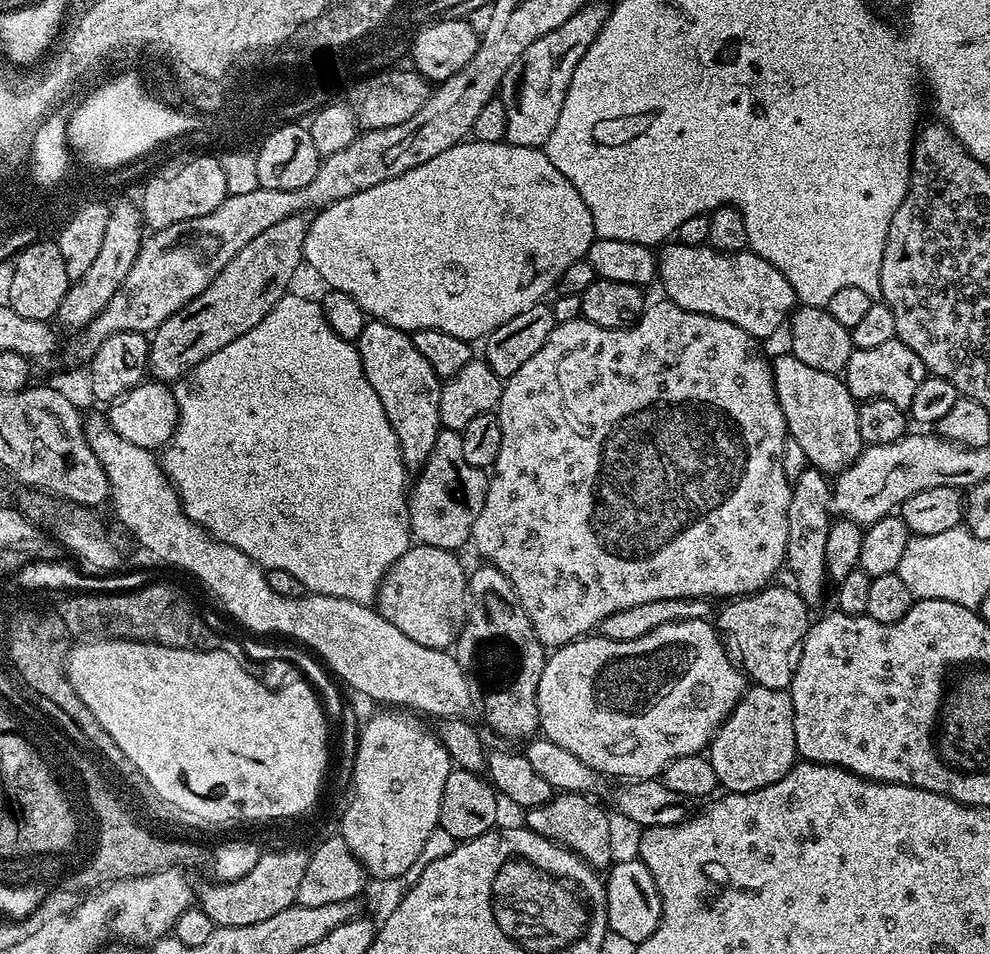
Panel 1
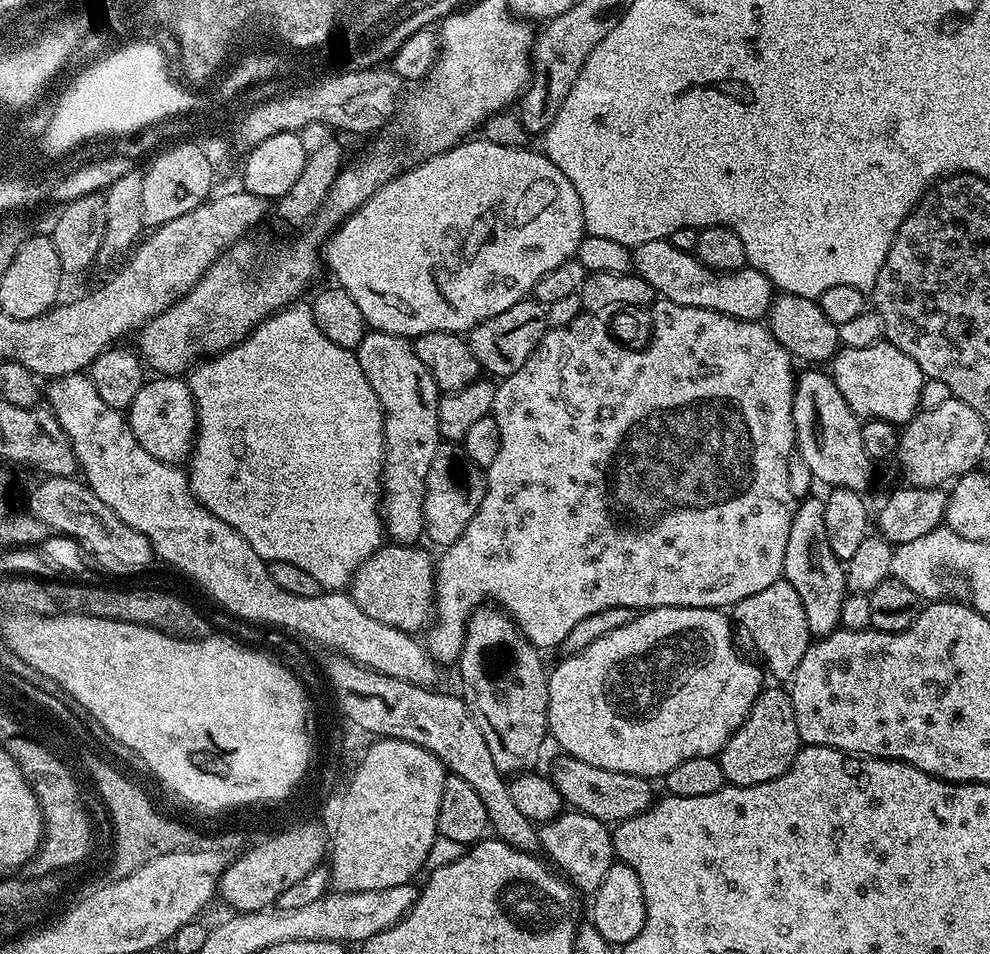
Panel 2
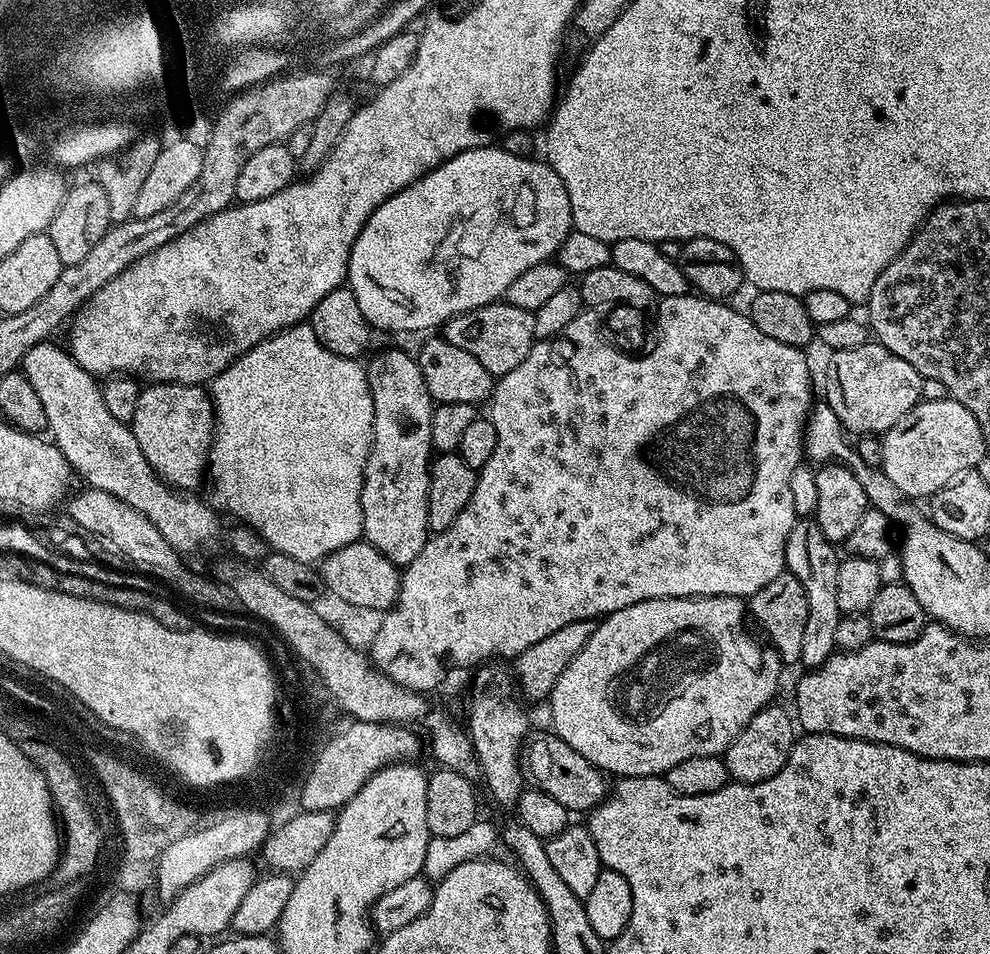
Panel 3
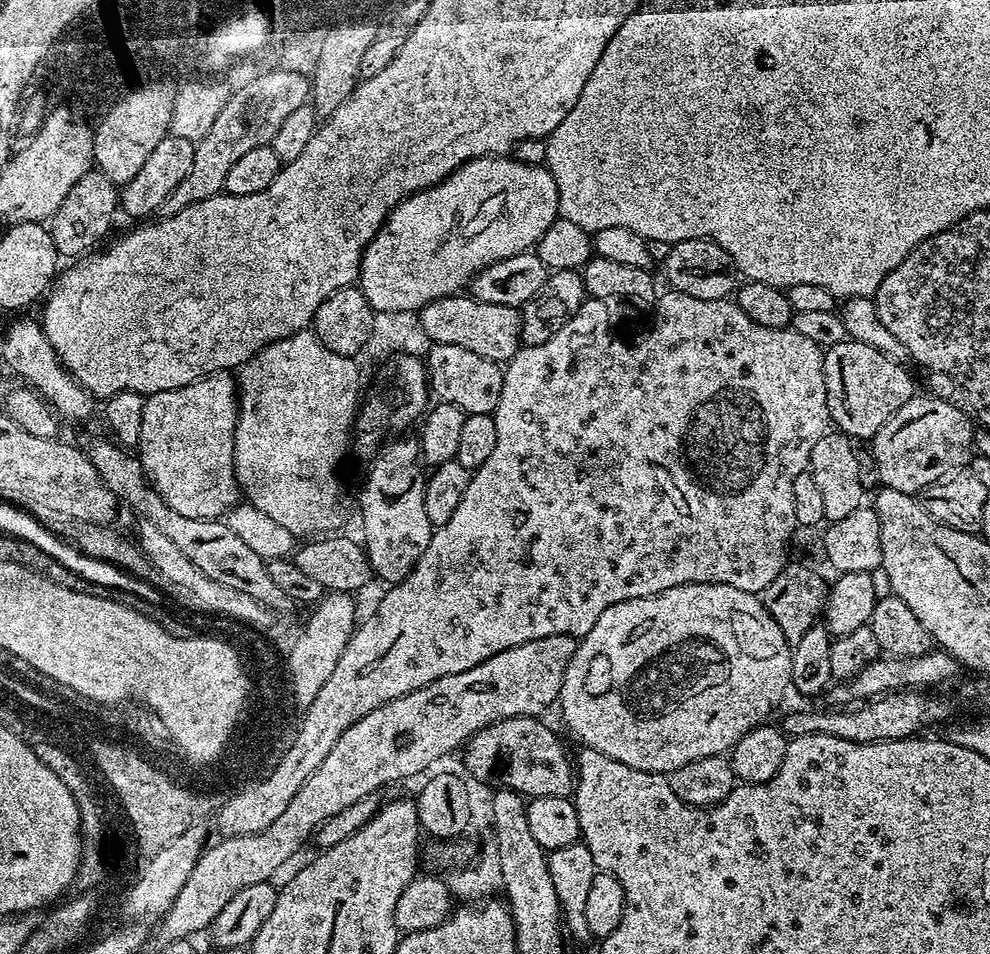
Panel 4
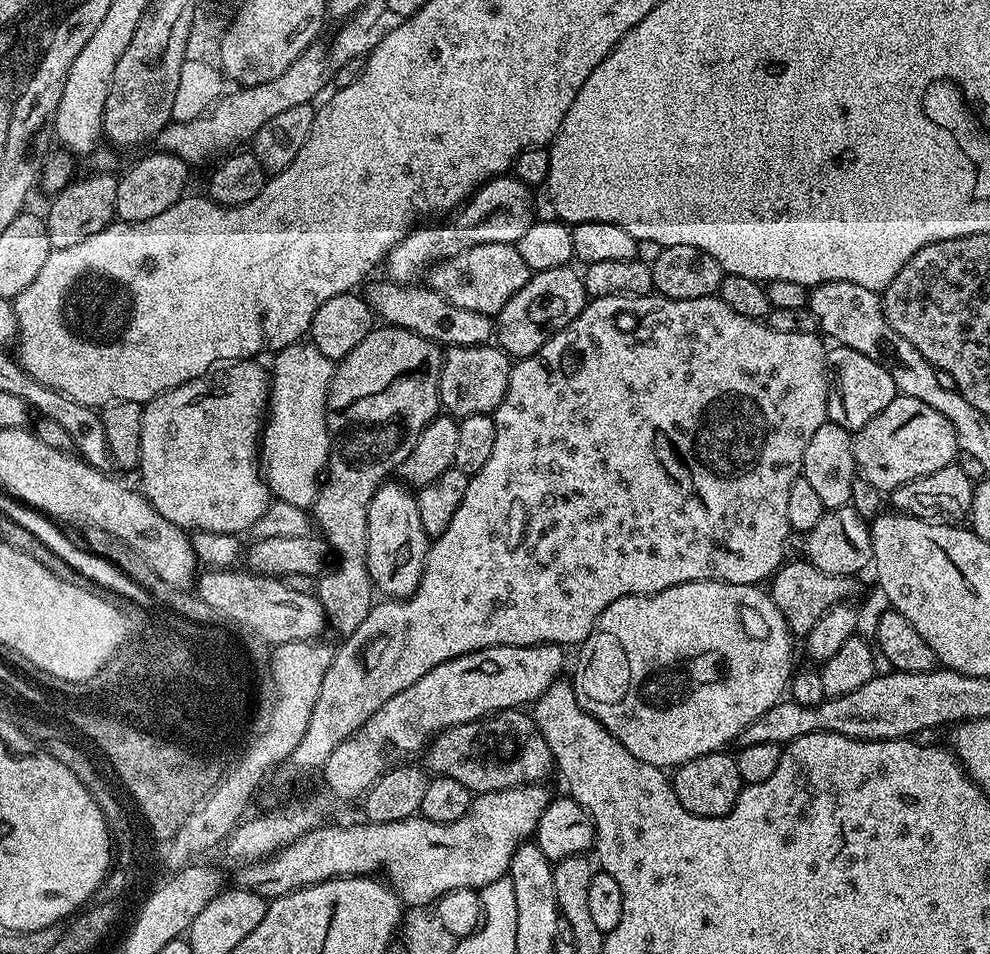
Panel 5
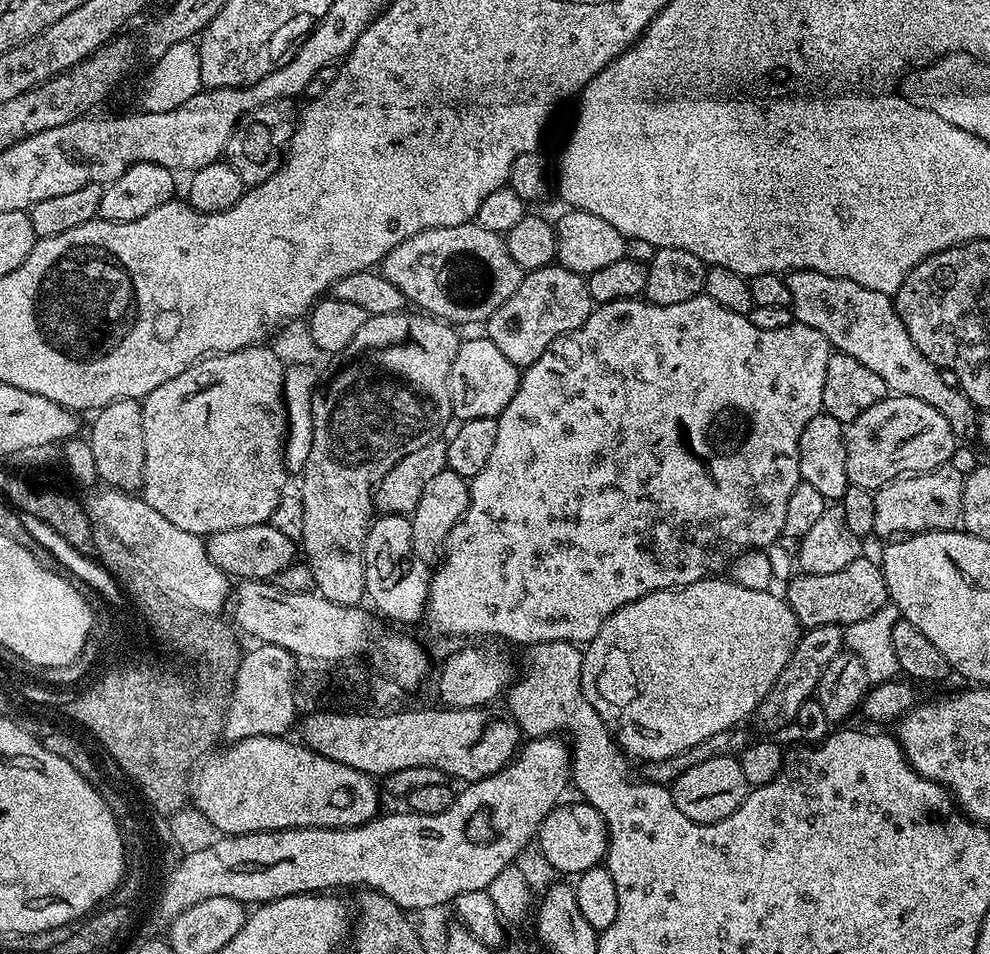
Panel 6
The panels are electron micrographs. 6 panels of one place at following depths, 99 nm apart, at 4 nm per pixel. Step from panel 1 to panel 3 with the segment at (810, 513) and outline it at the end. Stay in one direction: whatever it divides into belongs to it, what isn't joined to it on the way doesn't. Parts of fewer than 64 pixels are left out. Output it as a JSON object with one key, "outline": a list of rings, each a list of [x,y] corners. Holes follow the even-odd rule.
{"outline":[[[797,519],[794,530],[790,530],[790,538],[786,538],[786,550],[784,551],[784,566],[791,576],[796,576],[806,594],[806,626],[802,630],[802,642],[800,643],[799,663],[805,664],[805,669],[811,670],[822,666],[832,653],[837,651],[834,637],[838,631],[838,622],[841,618],[838,606],[838,566],[841,557],[836,556],[837,549],[822,534],[822,530],[816,525],[815,519]]]}

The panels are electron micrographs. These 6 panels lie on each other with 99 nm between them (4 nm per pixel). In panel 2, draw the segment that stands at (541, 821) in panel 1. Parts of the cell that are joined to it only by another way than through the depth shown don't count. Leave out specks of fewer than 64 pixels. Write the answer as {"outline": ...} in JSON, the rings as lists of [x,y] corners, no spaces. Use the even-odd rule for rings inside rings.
{"outline":[[[565,810],[550,822],[539,825],[538,831],[540,847],[545,853],[548,851],[547,859],[563,873],[577,893],[591,894],[598,890],[598,886],[602,886],[606,870],[610,870],[610,866],[614,863],[612,832],[609,825],[603,824],[590,814]]]}

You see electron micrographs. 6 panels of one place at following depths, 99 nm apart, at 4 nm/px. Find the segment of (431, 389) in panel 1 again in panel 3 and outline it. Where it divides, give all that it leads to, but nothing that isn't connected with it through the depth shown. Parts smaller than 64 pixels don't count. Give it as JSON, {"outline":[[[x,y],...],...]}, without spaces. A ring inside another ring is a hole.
{"outline":[[[384,348],[374,352],[366,360],[368,385],[374,402],[374,430],[362,486],[363,539],[390,558],[390,562],[406,566],[422,554],[422,546],[426,546],[430,538],[428,474],[434,459],[430,438],[434,401],[430,390],[426,390],[420,364],[411,351]]]}

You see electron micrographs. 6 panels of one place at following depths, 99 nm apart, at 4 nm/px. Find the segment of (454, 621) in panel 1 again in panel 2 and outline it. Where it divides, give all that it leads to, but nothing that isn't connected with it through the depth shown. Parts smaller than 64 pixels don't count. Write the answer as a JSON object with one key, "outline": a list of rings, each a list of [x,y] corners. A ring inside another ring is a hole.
{"outline":[[[385,543],[358,566],[350,581],[350,595],[359,608],[370,614],[370,618],[378,618],[378,622],[409,634],[419,633],[419,628],[421,631],[429,623],[434,612],[434,556],[423,552],[420,546]]]}

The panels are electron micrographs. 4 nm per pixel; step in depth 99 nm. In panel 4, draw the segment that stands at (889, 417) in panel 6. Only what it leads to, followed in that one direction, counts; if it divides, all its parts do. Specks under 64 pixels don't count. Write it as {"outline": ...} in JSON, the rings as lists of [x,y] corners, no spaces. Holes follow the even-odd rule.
{"outline":[[[927,394],[913,395],[912,400],[906,402],[906,406],[902,406],[902,410],[886,418],[882,430],[878,430],[878,434],[870,441],[870,449],[880,475],[880,484],[885,488],[920,494],[926,486],[967,465],[969,457],[974,452],[974,427],[972,428],[971,423],[973,424],[973,421],[963,407]]]}

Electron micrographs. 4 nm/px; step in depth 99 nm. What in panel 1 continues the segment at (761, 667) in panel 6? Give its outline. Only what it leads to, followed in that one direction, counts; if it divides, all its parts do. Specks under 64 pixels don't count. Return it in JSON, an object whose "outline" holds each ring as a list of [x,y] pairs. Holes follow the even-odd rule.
{"outline":[[[707,619],[679,620],[666,622],[650,634],[642,634],[642,638],[630,638],[630,642],[614,642],[599,634],[589,634],[571,644],[564,644],[555,649],[545,659],[542,679],[538,681],[538,718],[540,719],[540,732],[543,739],[558,742],[562,750],[570,750],[574,758],[582,758],[598,774],[604,772],[608,776],[625,776],[625,781],[655,780],[663,773],[664,768],[674,758],[699,756],[712,742],[712,736],[720,729],[720,724],[729,716],[740,697],[746,691],[746,677],[734,663],[727,647],[722,643],[717,629]]]}

